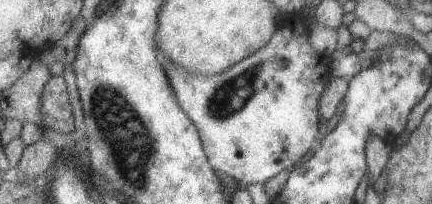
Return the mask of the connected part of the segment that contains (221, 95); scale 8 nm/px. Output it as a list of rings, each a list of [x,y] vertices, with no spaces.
[[[294,22],[282,26],[268,47],[236,64],[232,70],[212,77],[193,74],[173,61],[165,60],[163,55],[162,58],[182,107],[200,128],[212,165],[226,179],[248,186],[265,185],[280,172],[294,170],[308,152],[316,149],[324,124],[321,103],[331,85],[332,66],[330,58],[316,49],[308,32],[296,32]]]

